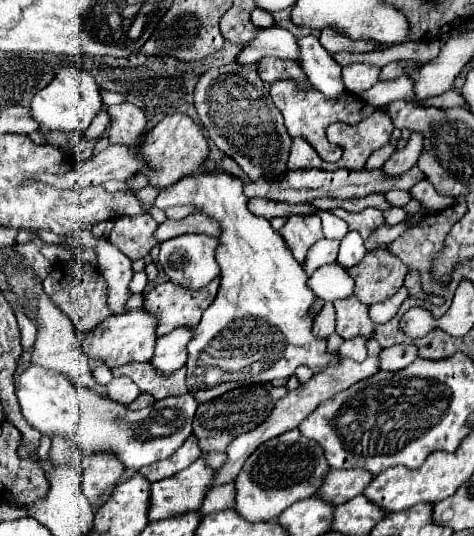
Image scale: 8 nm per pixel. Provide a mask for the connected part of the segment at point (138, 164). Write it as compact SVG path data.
M176 113L176 115L166 115L152 131L148 131L148 135L144 135L144 143L136 151L128 151L128 147L120 147L120 145L108 145L104 151L94 153L90 159L76 163L72 171L66 171L64 175L38 173L32 179L48 183L56 189L76 189L76 187L102 185L110 179L126 181L130 175L144 173L150 179L152 187L164 189L198 171L208 161L208 153L210 153L210 145L208 139L204 137L202 127L194 123L188 115Z

